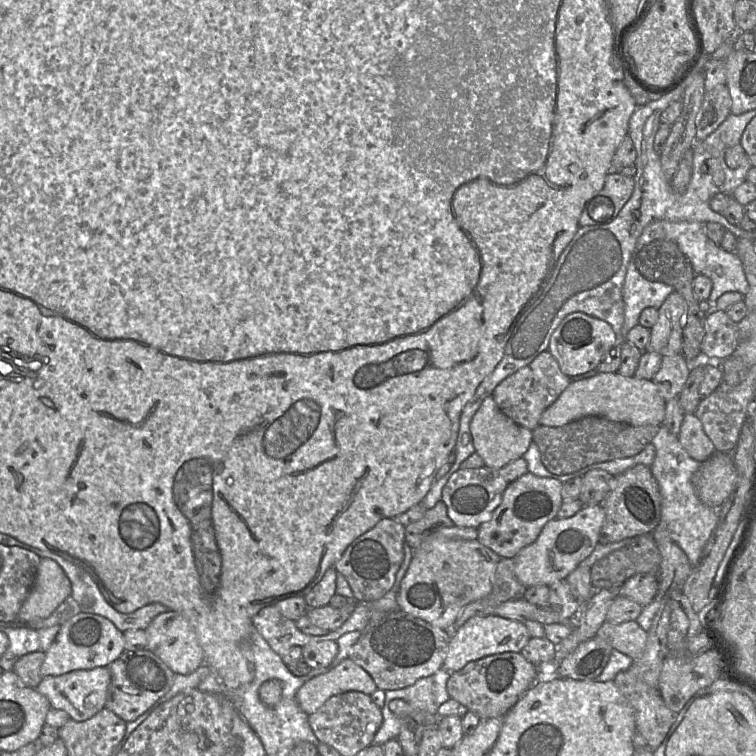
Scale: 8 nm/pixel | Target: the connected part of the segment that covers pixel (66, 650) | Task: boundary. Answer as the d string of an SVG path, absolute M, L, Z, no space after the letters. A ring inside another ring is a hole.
M80 612L61 625L41 665L41 674L58 676L73 670L109 666L125 651L124 634L104 616Z

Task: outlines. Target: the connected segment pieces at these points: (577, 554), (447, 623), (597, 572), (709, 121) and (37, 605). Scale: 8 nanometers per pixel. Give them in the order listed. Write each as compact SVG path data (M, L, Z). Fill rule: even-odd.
M601 504L583 506L574 516L554 518L548 521L538 538L522 548L514 557L514 573L525 587L552 585L565 579L581 561L586 559L599 543L600 530L604 524L605 510Z
M433 532L414 550L400 585L398 609L451 634L463 607L490 594L493 576L501 559L477 539L450 539Z
M651 534L632 538L632 544L616 550L591 567L594 590L619 590L635 574L655 574L661 563L660 551Z
M726 84L717 85L704 94L697 115L696 142L704 141L731 113L732 99Z
M41 558L35 584L19 610L19 623L26 627L29 621L47 618L71 592L71 582L59 564Z

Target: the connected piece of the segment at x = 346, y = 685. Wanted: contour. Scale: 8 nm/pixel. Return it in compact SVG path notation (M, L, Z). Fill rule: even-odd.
M347 657L327 673L302 685L296 693L296 700L299 707L311 715L335 695L349 691L371 695L377 689L372 677Z

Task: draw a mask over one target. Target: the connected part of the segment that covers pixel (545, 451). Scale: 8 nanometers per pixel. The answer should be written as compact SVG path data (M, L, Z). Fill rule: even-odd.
M587 416L561 427L538 425L532 431L532 442L540 452L544 467L556 475L583 470L592 464L633 457L640 453L659 431L660 426L632 426L598 416Z

